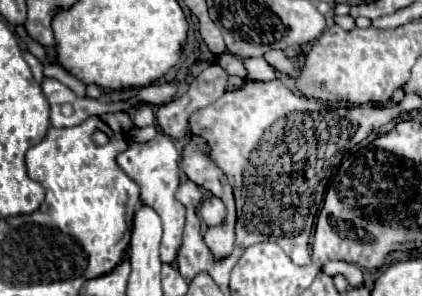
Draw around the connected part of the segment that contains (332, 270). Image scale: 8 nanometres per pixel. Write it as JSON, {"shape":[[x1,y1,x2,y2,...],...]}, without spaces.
{"shape":[[331,261,326,263,322,270,331,277,342,274,346,278,350,278,353,274,353,265,344,261]]}

